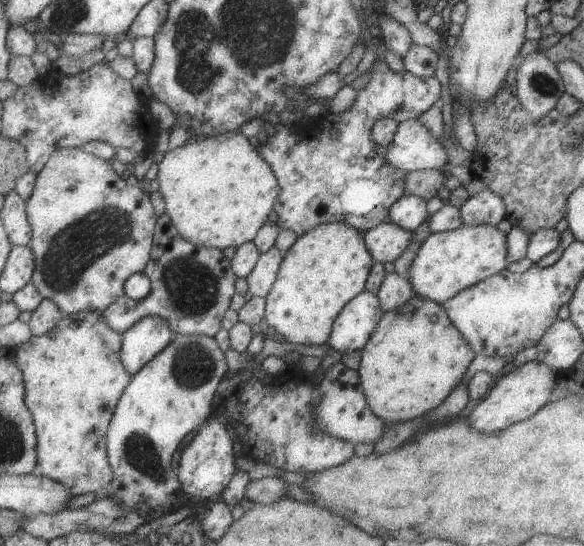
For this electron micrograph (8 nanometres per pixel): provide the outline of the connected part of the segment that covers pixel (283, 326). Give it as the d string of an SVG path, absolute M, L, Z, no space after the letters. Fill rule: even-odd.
M323 223L310 228L298 236L291 247L284 252L278 266L273 286L264 296L265 322L285 340L309 346L326 344L329 331L338 312L345 303L364 290L364 284L373 263L361 231L345 223Z

